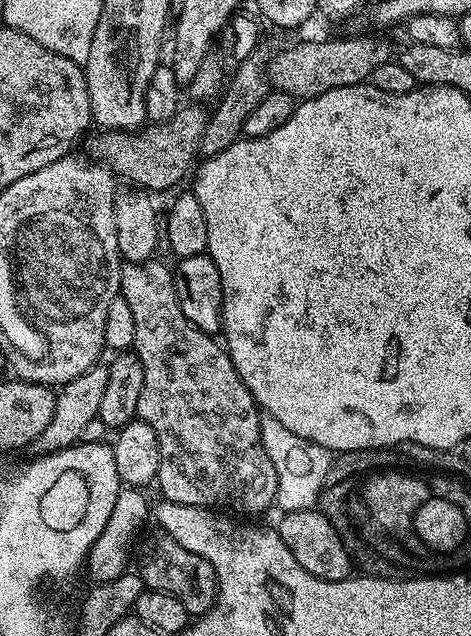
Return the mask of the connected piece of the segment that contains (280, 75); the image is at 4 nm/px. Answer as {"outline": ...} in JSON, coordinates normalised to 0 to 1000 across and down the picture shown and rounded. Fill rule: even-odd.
{"outline":[[[754,55],[747,61],[686,61],[679,68],[626,68],[567,99],[567,127],[586,143],[614,146],[631,159],[682,153],[699,140],[777,131],[800,102],[832,97],[834,80],[813,61]]]}

